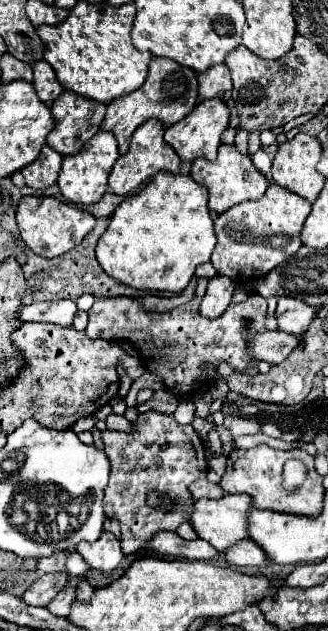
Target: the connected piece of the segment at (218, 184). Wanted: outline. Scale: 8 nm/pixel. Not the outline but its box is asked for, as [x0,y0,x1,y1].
[192,145,268,213]

